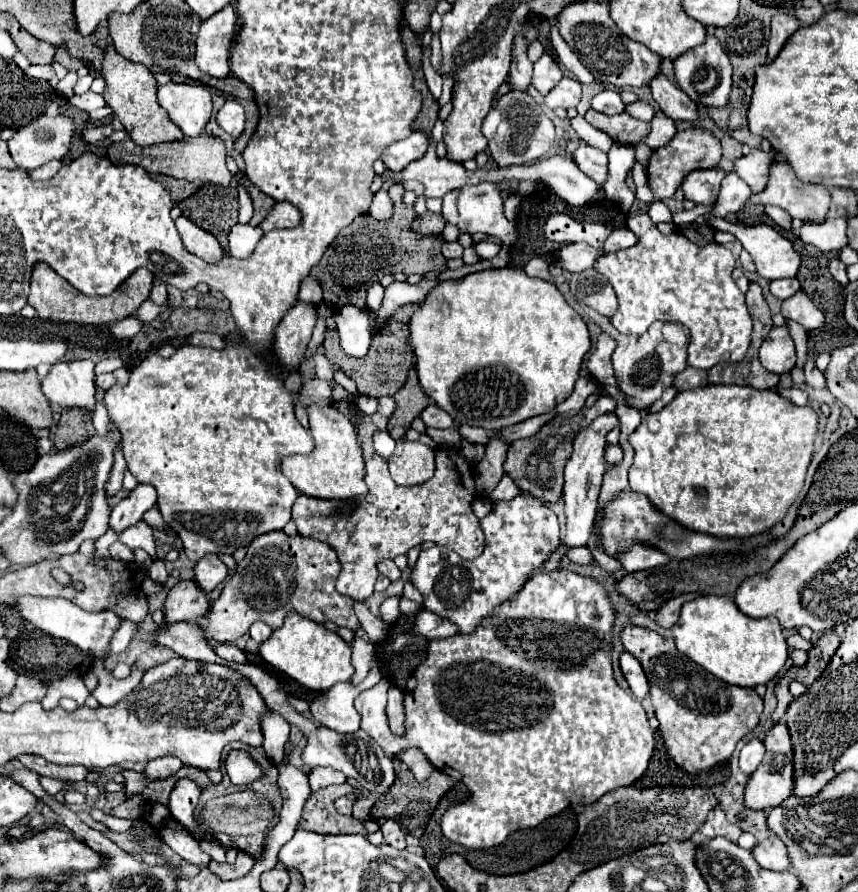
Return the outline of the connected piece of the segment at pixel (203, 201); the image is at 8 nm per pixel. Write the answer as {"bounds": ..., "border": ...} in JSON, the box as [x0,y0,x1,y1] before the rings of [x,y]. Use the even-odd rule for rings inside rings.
{"bounds":[179,186,237,252],"border":[[[203,186],[191,198],[179,202],[185,218],[211,232],[227,252],[227,236],[237,222],[237,188],[235,186]]]}

